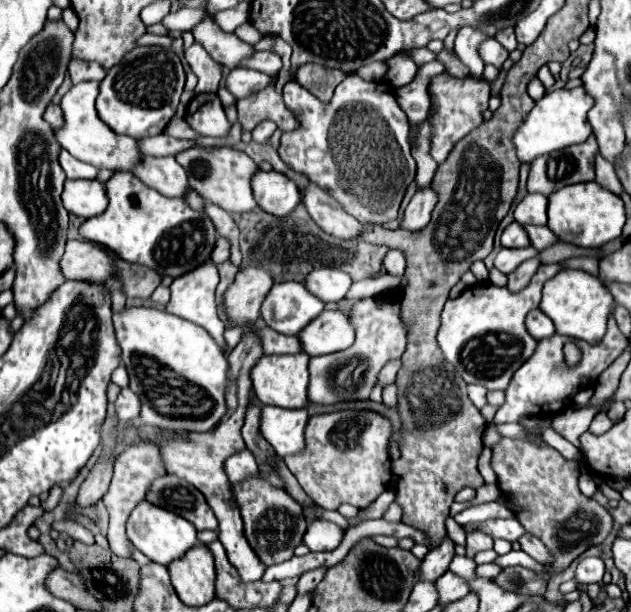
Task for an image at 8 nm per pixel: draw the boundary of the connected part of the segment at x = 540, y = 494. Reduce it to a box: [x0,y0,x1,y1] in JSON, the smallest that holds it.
[492,437,614,595]

